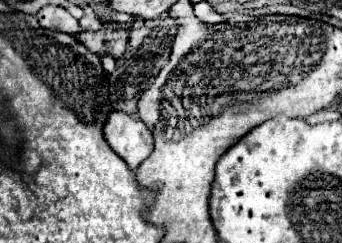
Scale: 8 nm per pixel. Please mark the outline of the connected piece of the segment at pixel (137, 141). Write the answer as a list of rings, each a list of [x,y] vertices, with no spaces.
[[[122,111],[110,113],[104,125],[104,137],[114,153],[120,155],[132,171],[136,171],[154,149],[150,129],[140,119],[134,119]]]

